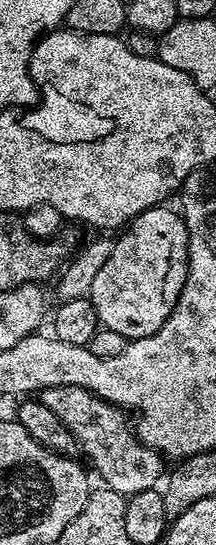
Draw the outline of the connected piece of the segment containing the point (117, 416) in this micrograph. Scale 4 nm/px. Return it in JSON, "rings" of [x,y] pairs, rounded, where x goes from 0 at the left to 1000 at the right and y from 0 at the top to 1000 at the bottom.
{"rings":[[[245,708],[204,712],[190,732],[245,760],[347,800],[347,813],[421,842],[417,857],[458,864],[481,890],[546,895],[574,910],[634,906],[648,899],[690,899],[759,879],[759,839],[662,815],[625,798],[611,780],[588,778],[574,750],[509,741],[505,736],[440,727],[375,708]]]}

